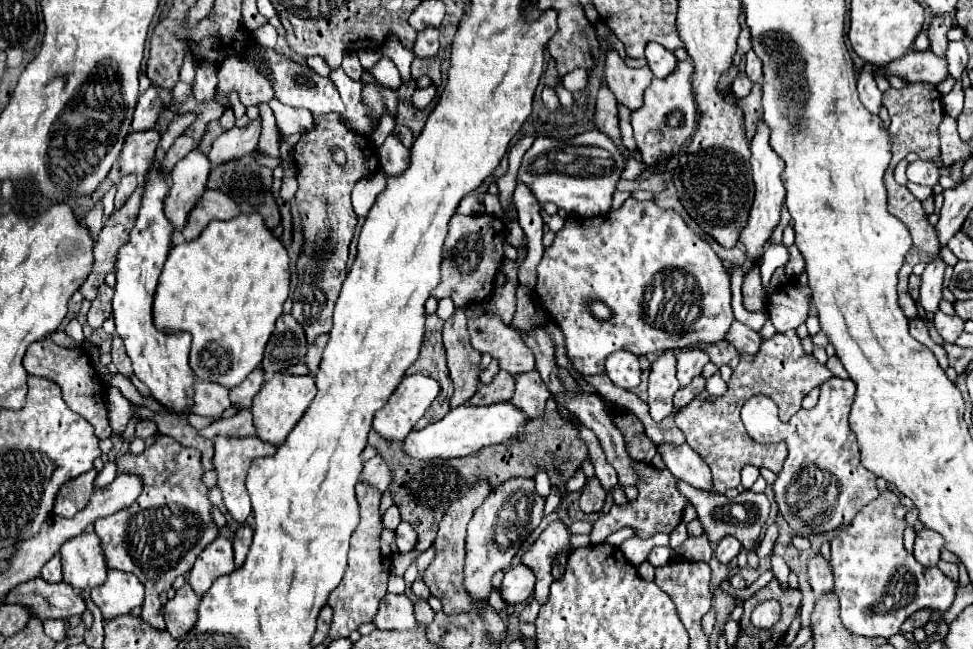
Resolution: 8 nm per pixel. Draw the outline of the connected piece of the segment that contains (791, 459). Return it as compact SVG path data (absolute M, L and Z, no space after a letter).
M832 377L820 385L820 399L818 399L816 407L814 409L800 409L788 423L780 421L776 403L766 395L750 397L742 407L744 427L756 443L768 445L768 443L784 441L788 445L788 459L784 461L784 467L778 473L778 479L774 483L774 497L776 497L780 513L784 515L788 525L798 535L804 535L804 537L806 535L820 535L820 533L830 533L834 529L850 525L852 519L856 517L856 513L860 513L872 499L880 497L880 491L876 487L878 477L860 463L856 435L848 423L854 393L856 393L854 381Z

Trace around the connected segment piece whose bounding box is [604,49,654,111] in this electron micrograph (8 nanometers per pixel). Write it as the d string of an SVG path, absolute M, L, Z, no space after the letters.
M614 49L606 53L604 75L606 75L606 83L610 91L614 93L616 101L626 105L630 111L640 109L644 89L650 85L654 77L648 67L642 67L642 69L626 67L624 59Z

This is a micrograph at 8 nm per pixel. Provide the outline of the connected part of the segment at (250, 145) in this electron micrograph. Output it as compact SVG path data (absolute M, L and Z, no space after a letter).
M262 119L250 121L246 127L232 127L224 131L212 145L212 151L208 153L208 159L212 167L216 163L226 163L228 159L238 159L250 151L256 149L258 137L262 131Z

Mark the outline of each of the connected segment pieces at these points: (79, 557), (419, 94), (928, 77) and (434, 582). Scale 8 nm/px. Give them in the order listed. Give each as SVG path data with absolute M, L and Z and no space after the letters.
M96 533L70 539L60 549L64 581L76 591L90 591L106 581L106 555Z
M430 85L428 89L416 89L414 95L412 95L412 99L410 99L410 105L426 109L430 105L430 101L434 99L434 95L436 95L436 87L434 85Z
M930 49L924 53L916 53L916 51L908 51L904 57L892 61L890 65L872 71L870 67L864 67L866 71L870 71L872 75L880 75L880 77L900 77L900 79L908 79L908 81L926 81L932 85L938 85L940 81L946 79L948 69L946 69L946 59L944 57L936 57Z
M480 477L476 481L476 485L458 501L454 501L446 515L440 521L440 529L438 529L438 537L434 541L436 547L436 557L430 563L430 567L424 571L424 583L428 585L430 593L442 601L444 611L446 613L466 613L474 607L474 599L472 595L466 591L464 587L464 557L466 557L466 525L472 519L474 511L480 507L480 503L488 497L488 493L492 491L490 481L486 477Z

